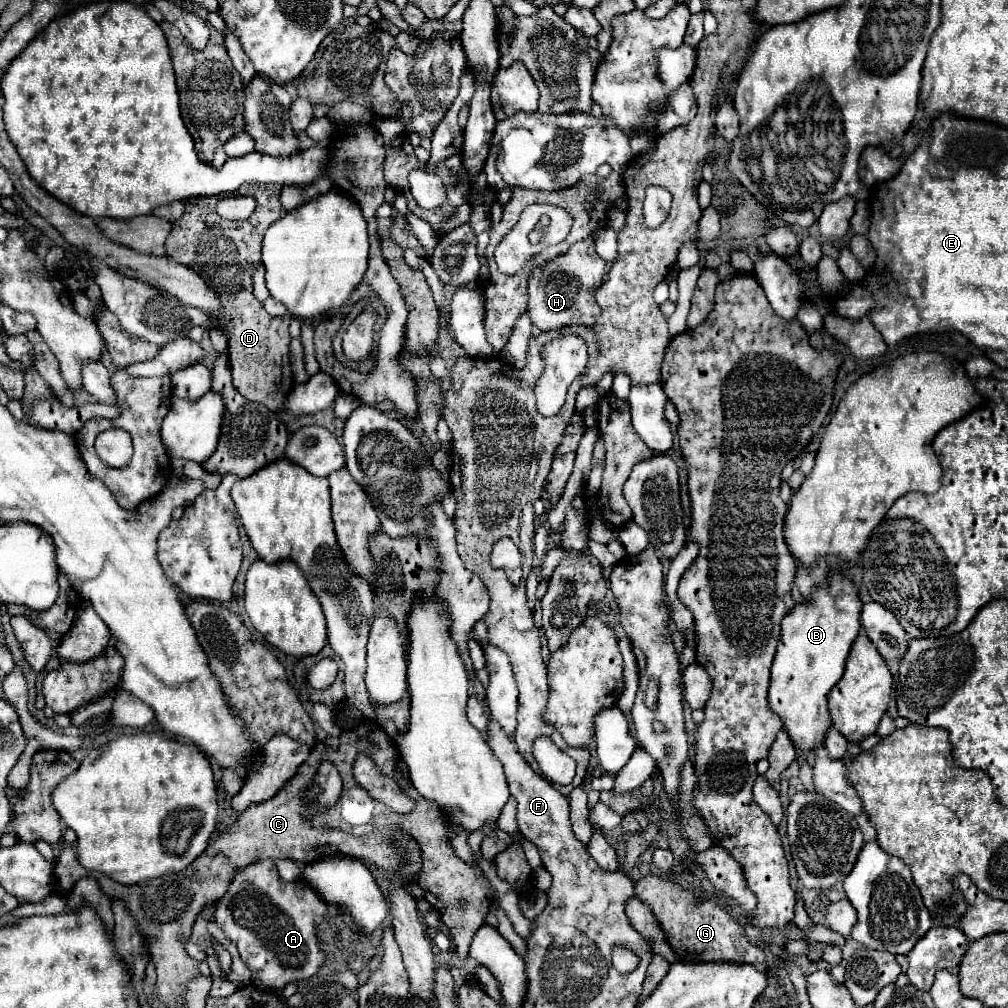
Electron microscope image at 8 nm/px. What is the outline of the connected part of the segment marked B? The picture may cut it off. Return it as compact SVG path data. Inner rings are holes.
M832 574L826 586L814 590L812 600L798 604L784 620L778 652L772 664L768 704L780 716L796 752L812 754L824 744L832 726L828 714L828 692L844 674L844 662L858 636L858 614L862 602L854 584L840 574Z

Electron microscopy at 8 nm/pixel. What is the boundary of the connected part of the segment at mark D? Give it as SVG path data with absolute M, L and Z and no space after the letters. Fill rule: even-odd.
M266 186L266 190L250 188L248 192L256 198L256 210L244 222L228 222L216 216L212 208L216 208L220 196L186 200L186 214L172 222L172 232L166 240L166 254L174 260L180 260L182 264L188 264L200 274L210 272L210 276L202 278L206 278L206 282L210 282L210 286L214 286L222 298L222 314L212 316L222 320L220 330L224 330L228 336L228 358L234 388L244 398L264 404L268 410L276 412L292 388L292 370L288 360L290 320L274 318L262 308L262 302L258 302L252 294L252 274L260 264L260 246L264 232L272 222L282 218L286 210L280 204L280 194L270 186Z

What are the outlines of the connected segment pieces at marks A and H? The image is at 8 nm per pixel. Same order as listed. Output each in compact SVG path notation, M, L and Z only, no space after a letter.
M256 860L238 870L228 886L228 892L216 902L214 910L214 922L236 944L242 960L252 970L252 982L262 990L272 990L278 994L288 982L306 980L318 972L318 966L324 962L324 954L318 946L316 926L324 920L326 920L326 904L310 888L310 884L282 882L276 864L272 860Z
M584 238L584 240L576 242L576 246L572 246L566 254L554 258L552 262L546 262L542 268L534 268L530 274L530 282L528 282L528 294L530 294L528 316L532 318L534 326L538 326L540 330L560 330L560 328L566 328L570 324L592 328L600 318L600 306L594 298L594 292L602 284L604 266L606 266L606 262L596 254L594 238Z

